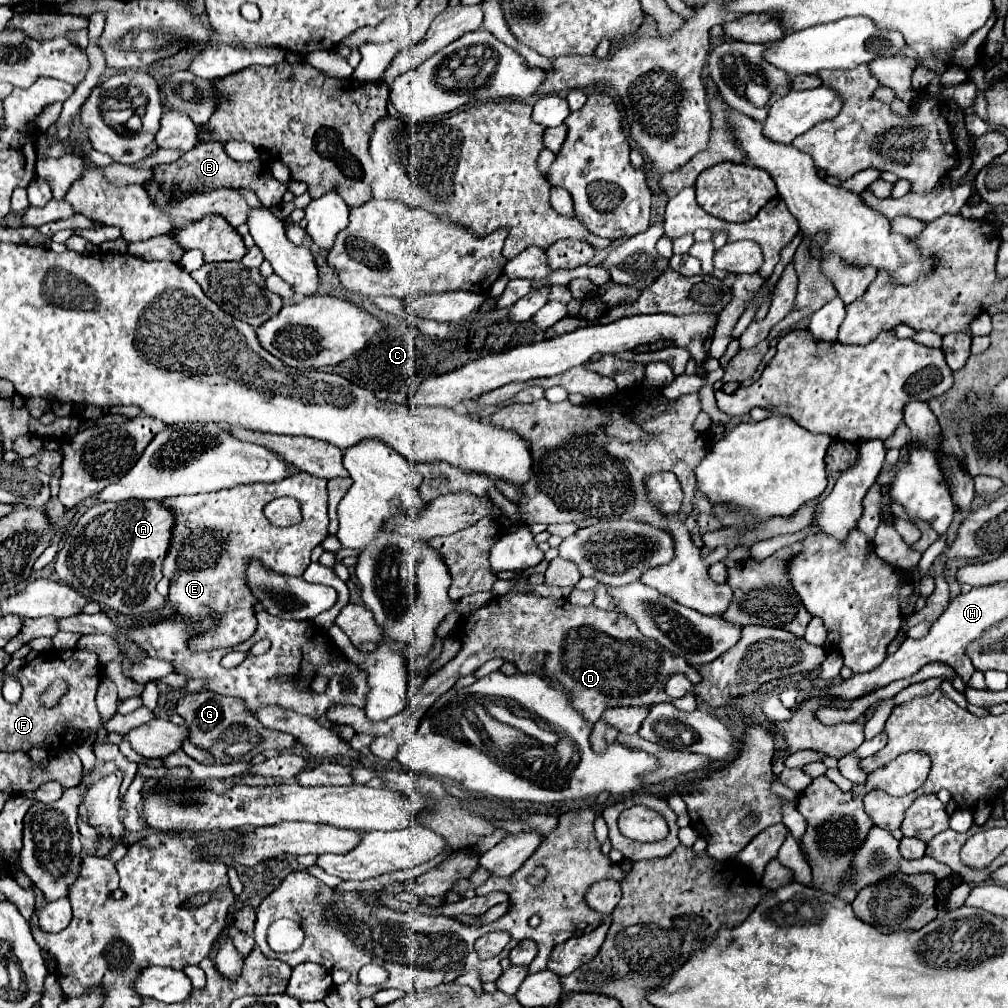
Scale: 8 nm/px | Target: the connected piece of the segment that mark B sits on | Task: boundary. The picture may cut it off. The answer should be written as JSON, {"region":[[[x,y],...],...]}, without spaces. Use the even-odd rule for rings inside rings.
{"region":[[[202,142],[198,148],[184,152],[176,162],[154,166],[152,178],[142,186],[156,206],[166,204],[166,200],[172,200],[174,196],[194,196],[218,188],[244,188],[254,192],[264,206],[274,206],[282,202],[286,192],[286,184],[272,178],[270,168],[264,162],[236,162],[226,154],[222,142]]]}

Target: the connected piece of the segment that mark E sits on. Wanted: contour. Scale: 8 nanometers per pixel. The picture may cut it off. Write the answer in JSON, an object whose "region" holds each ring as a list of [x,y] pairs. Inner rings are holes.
{"region":[[[306,472],[276,484],[248,484],[222,492],[176,496],[166,498],[162,504],[174,514],[172,542],[162,566],[162,574],[170,578],[168,600],[174,612],[192,624],[216,616],[216,624],[210,630],[190,636],[188,650],[192,652],[236,646],[254,634],[254,604],[258,598],[252,596],[246,580],[246,568],[252,560],[262,562],[274,574],[302,576],[310,564],[312,550],[328,538],[327,480]],[[280,496],[294,496],[300,502],[300,524],[276,528],[268,522],[262,508]]]}

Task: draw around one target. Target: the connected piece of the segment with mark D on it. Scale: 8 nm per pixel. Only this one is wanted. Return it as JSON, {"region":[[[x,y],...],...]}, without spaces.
{"region":[[[506,594],[506,596],[498,596],[490,600],[486,606],[464,616],[462,628],[464,628],[462,650],[420,686],[420,690],[410,698],[408,706],[400,714],[374,722],[374,720],[368,720],[364,710],[358,706],[332,706],[326,712],[326,718],[334,724],[350,724],[358,734],[372,734],[374,740],[370,744],[370,752],[382,760],[392,760],[400,744],[418,728],[420,718],[436,702],[436,698],[448,692],[456,684],[458,678],[476,672],[486,660],[496,658],[496,656],[512,662],[522,674],[536,672],[542,678],[562,684],[560,688],[566,690],[572,706],[578,712],[582,712],[584,718],[590,720],[590,724],[598,722],[606,708],[616,708],[616,706],[652,706],[660,702],[670,702],[678,710],[684,710],[684,712],[692,712],[698,708],[696,696],[692,692],[688,692],[682,698],[670,698],[664,692],[668,678],[674,674],[686,674],[688,680],[694,684],[692,668],[686,664],[686,660],[682,660],[680,656],[674,656],[672,652],[662,648],[656,640],[642,636],[638,626],[624,614],[604,612],[604,610],[598,610],[596,606],[572,606],[566,598],[542,598],[538,594]]]}

